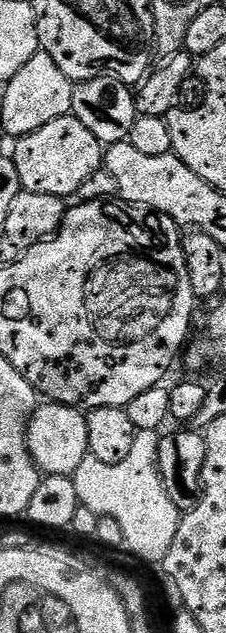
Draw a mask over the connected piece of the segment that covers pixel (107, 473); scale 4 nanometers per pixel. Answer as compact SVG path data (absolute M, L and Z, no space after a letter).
M138 430L127 460L119 464L99 464L99 460L86 456L71 475L78 503L102 518L114 518L119 528L123 528L127 550L145 562L157 564L164 563L183 517L182 511L171 504L171 496L167 496L167 488L163 488L157 467L161 439L162 435L156 430Z

